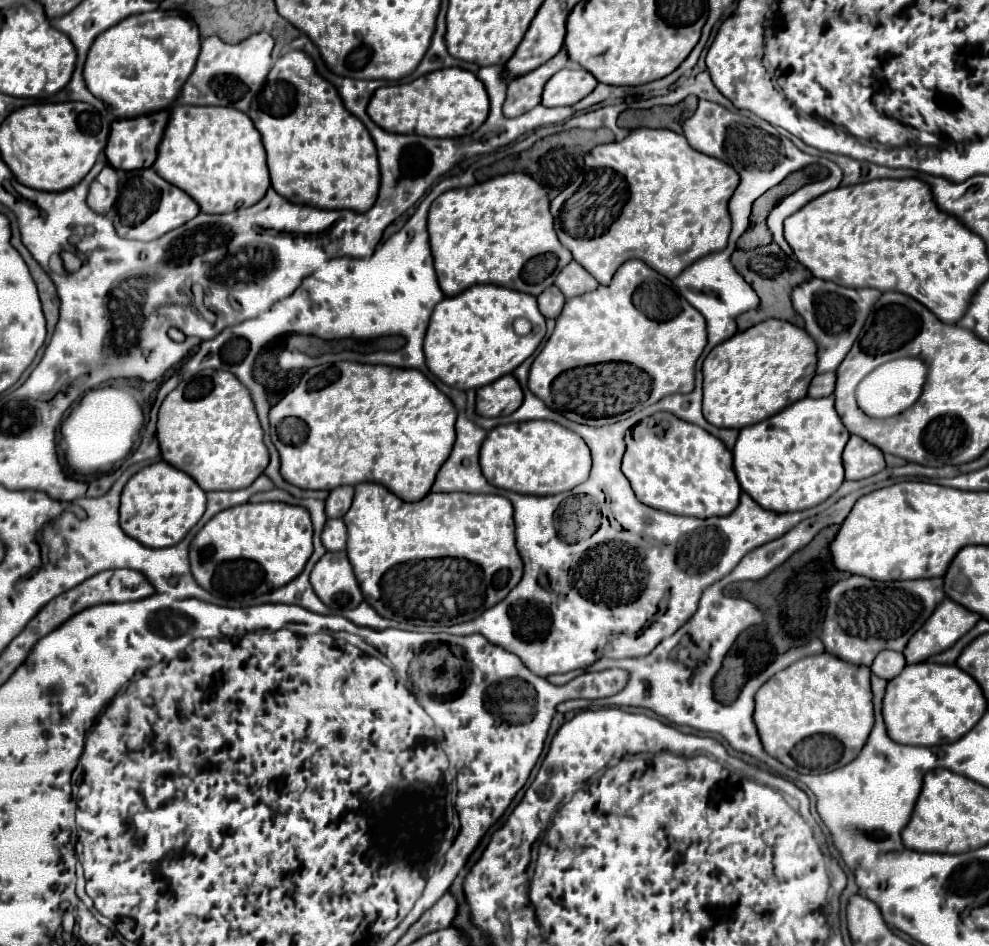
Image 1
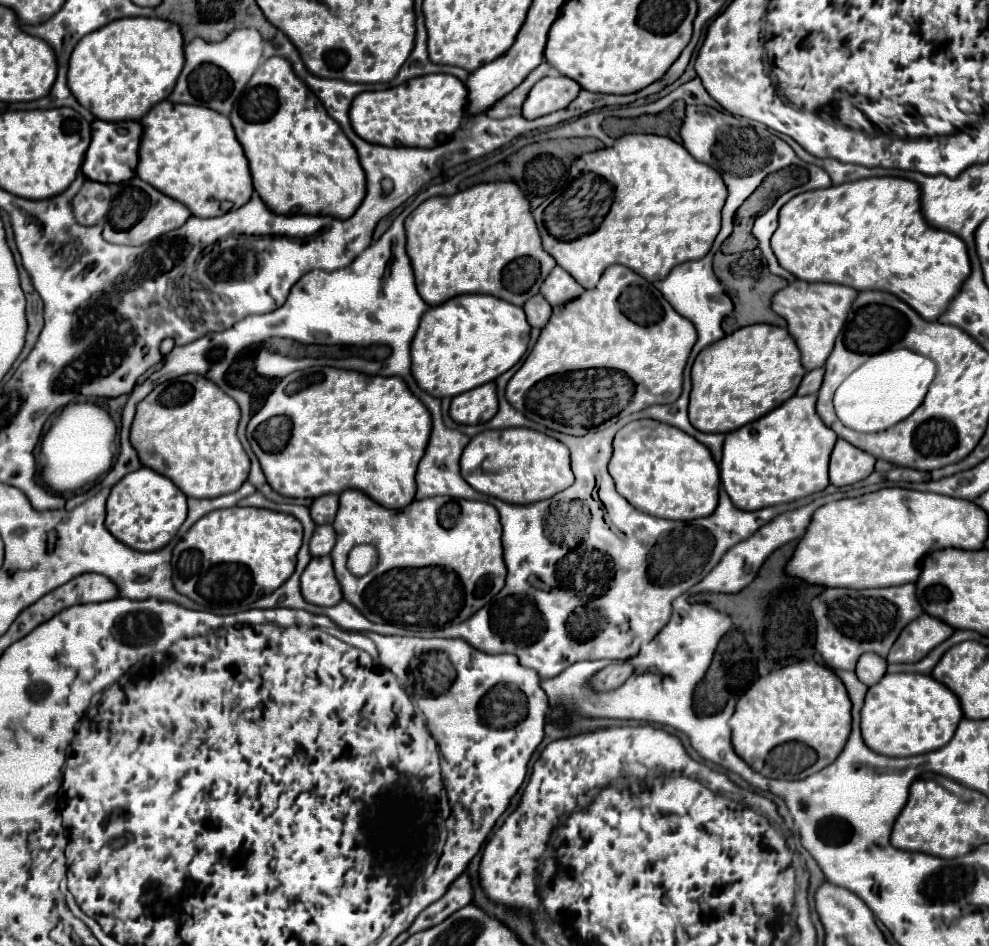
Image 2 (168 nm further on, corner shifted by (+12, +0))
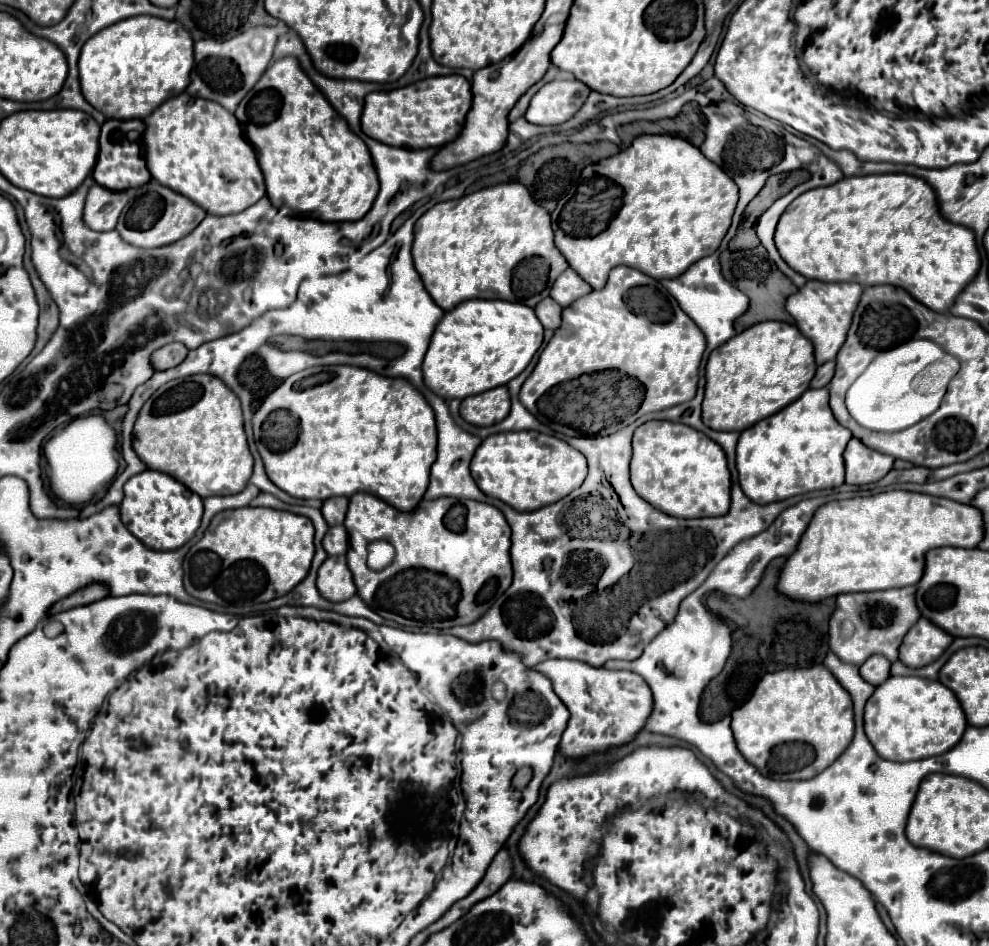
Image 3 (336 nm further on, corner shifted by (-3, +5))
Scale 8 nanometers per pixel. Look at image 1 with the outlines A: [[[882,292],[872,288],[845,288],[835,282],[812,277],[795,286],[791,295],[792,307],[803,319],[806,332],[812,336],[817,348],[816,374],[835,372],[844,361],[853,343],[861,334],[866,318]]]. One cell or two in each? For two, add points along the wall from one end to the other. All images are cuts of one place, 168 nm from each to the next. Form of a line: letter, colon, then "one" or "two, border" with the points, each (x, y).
A: one

